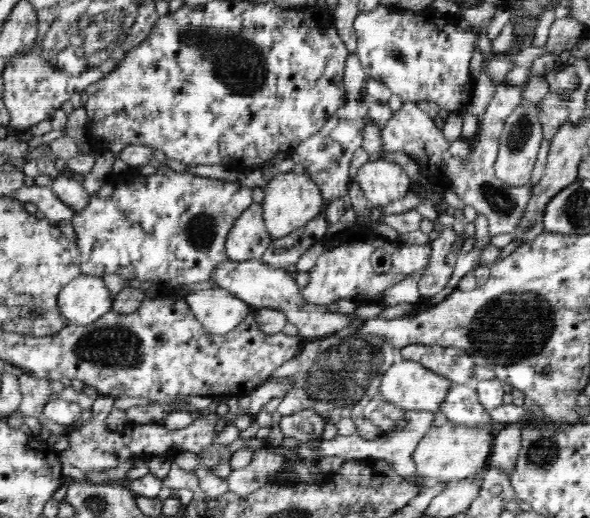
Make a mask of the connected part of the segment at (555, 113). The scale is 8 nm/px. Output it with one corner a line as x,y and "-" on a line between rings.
549,91
537,106
537,117
543,129
544,140
550,141
560,126
569,118
565,96

